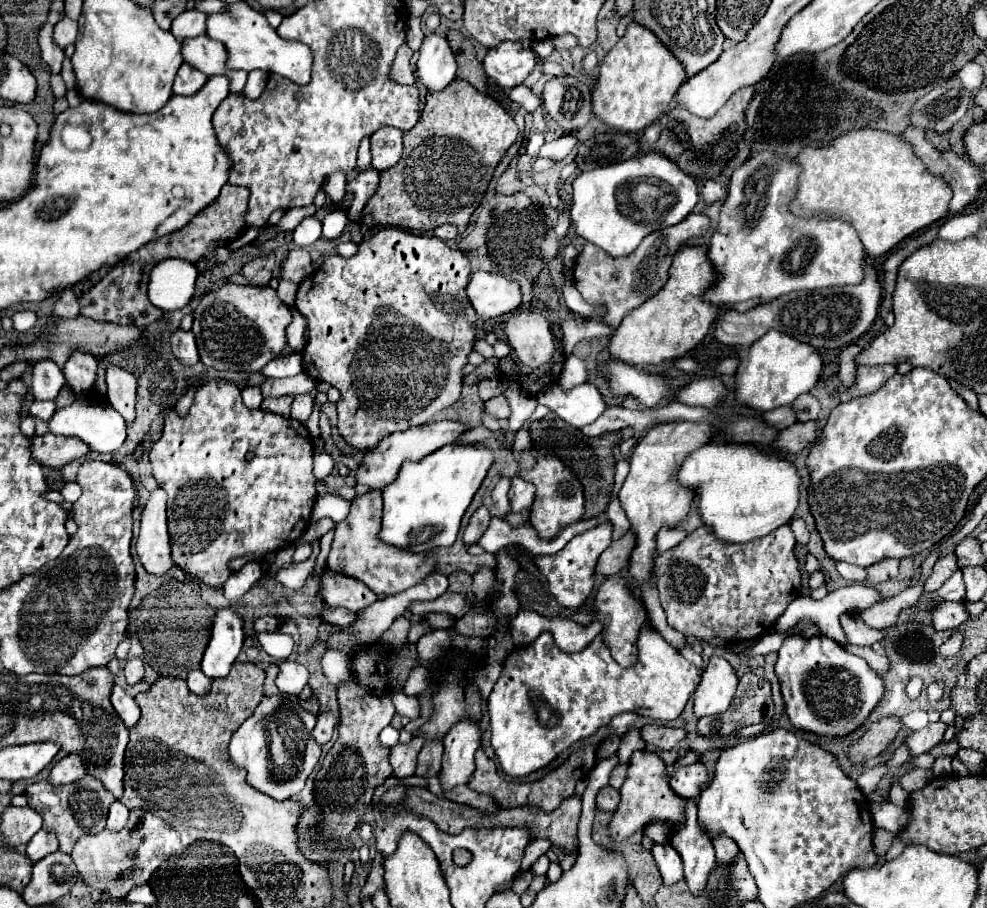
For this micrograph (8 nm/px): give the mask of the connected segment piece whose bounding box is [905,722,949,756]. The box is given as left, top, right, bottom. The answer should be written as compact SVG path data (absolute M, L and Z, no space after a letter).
M933 722L929 724L927 728L923 730L917 730L917 732L911 732L907 736L907 746L911 750L911 756L919 756L919 754L925 754L929 752L933 746L937 746L945 734L949 726L945 722Z

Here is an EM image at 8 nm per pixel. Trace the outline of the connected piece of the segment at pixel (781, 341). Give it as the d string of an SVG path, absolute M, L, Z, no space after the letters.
M769 330L749 348L747 358L743 358L739 364L739 370L735 374L737 400L761 412L791 404L797 396L809 392L817 384L821 368L823 368L823 358L817 352L817 348L799 342L787 334L781 334L777 330Z

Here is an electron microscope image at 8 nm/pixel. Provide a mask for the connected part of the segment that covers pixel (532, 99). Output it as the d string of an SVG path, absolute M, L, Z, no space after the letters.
M515 86L513 90L511 90L511 96L509 96L513 102L517 102L519 106L523 106L527 112L533 112L539 104L541 104L541 98L539 96L535 96L527 86Z

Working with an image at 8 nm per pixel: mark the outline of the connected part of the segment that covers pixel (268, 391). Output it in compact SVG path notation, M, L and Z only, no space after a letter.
M301 372L297 376L291 376L291 378L267 378L261 386L263 390L263 396L299 396L299 394L305 394L305 392L311 392L315 388L315 380Z

